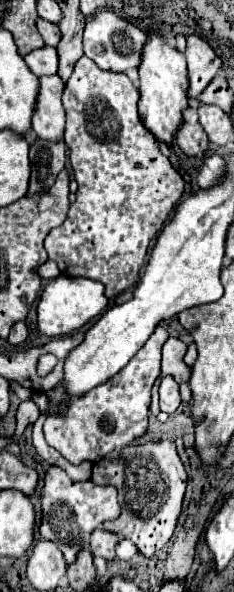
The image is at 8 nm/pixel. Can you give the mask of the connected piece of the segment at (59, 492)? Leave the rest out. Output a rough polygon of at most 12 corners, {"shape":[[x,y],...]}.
{"shape":[[46,472],[40,536],[68,564],[120,514],[118,490]]}

